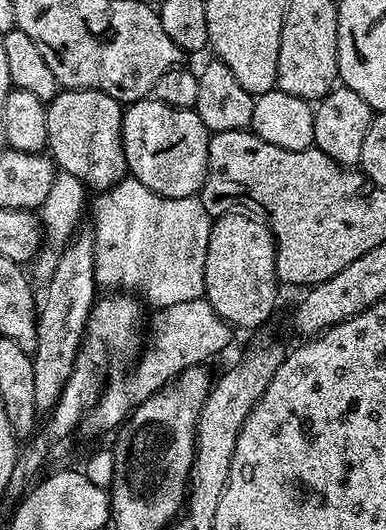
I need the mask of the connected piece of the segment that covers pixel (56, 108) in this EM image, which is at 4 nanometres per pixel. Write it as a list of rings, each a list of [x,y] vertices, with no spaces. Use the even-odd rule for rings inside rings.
[[[65,90],[47,103],[47,153],[63,173],[83,182],[89,191],[107,192],[126,177],[122,120],[124,110],[101,90]]]

